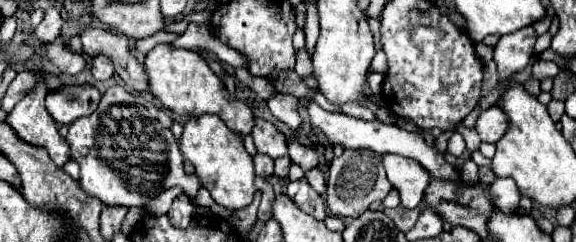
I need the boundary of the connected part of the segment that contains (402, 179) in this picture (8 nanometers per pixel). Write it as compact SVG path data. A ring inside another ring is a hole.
M385 154L383 166L387 170L387 178L391 186L399 188L401 192L401 208L405 210L417 208L423 200L425 188L431 182L431 176L421 168L421 164L405 156Z

